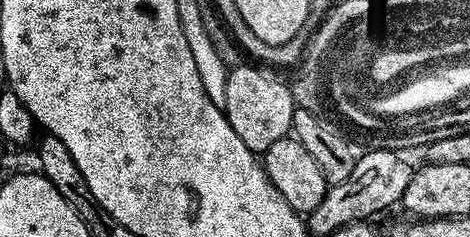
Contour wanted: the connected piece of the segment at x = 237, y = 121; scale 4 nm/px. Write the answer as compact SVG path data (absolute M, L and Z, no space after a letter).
M241 64L233 66L228 71L226 80L226 100L222 107L224 115L228 117L230 128L238 132L238 137L242 139L242 144L250 148L252 153L263 155L274 140L282 140L289 137L292 129L292 112L294 101L292 94L288 91L288 86L284 82L279 82L272 74L267 74L259 65Z

